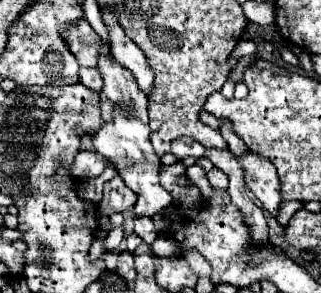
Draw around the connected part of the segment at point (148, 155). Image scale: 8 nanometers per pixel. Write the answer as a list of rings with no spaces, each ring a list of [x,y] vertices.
[[[104,40],[100,42],[98,70],[104,80],[104,86],[100,90],[100,114],[102,114],[104,124],[100,130],[90,134],[92,144],[98,154],[110,156],[110,160],[118,160],[118,164],[126,164],[126,172],[122,172],[120,178],[138,196],[138,200],[134,204],[134,216],[152,218],[154,214],[162,212],[166,206],[172,204],[172,196],[158,182],[160,158],[150,144],[148,98],[138,88],[134,74],[114,60],[114,56],[110,54],[110,48],[106,46]]]

